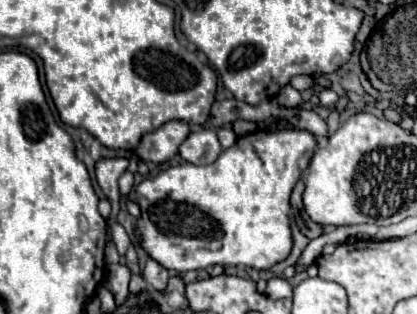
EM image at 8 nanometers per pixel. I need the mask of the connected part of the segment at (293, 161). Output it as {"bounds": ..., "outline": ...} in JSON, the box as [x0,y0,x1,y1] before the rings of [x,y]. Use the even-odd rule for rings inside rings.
{"bounds":[135,129,315,274],"outline":[[[257,129],[257,132],[253,134],[247,134],[247,136],[241,136],[237,140],[235,146],[227,148],[221,152],[221,156],[213,162],[213,164],[207,164],[207,166],[197,166],[197,164],[189,164],[189,162],[183,162],[179,166],[173,166],[165,172],[161,172],[159,176],[155,178],[145,178],[143,182],[137,184],[135,188],[135,202],[139,204],[141,208],[141,214],[135,222],[135,236],[141,240],[141,248],[153,258],[157,260],[159,264],[163,264],[167,270],[173,270],[177,274],[181,272],[187,272],[187,270],[203,270],[207,266],[213,266],[213,264],[223,264],[223,266],[251,266],[251,268],[257,268],[257,270],[267,270],[271,268],[273,264],[285,260],[291,252],[291,228],[289,228],[289,196],[291,196],[291,190],[295,186],[295,182],[301,178],[303,170],[307,168],[309,164],[309,158],[315,150],[315,136],[305,132],[305,130],[299,129],[284,129],[280,131],[269,131],[265,129]]]}

